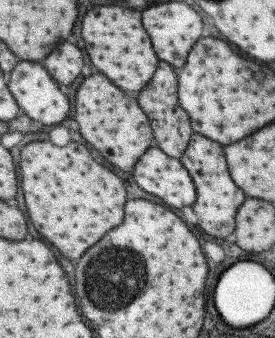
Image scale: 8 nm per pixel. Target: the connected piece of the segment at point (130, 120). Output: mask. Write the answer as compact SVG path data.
M92 74L84 78L84 82L76 90L76 122L80 124L82 138L94 146L104 160L114 164L116 168L128 172L134 162L144 154L146 148L154 146L152 130L148 124L148 118L142 114L142 110L136 106L136 100L128 96L126 92L118 90L106 76Z

